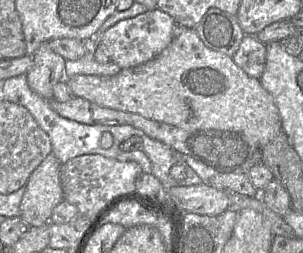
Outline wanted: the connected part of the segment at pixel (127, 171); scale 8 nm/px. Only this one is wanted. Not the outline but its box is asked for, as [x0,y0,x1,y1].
[60,154,143,225]

